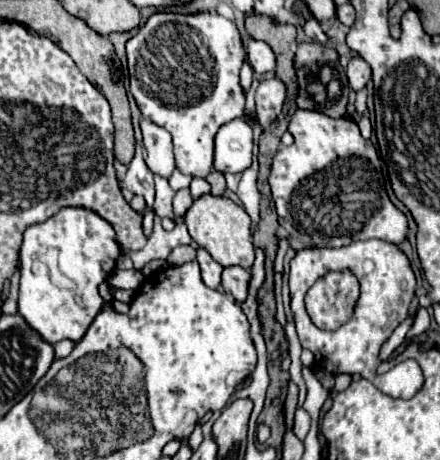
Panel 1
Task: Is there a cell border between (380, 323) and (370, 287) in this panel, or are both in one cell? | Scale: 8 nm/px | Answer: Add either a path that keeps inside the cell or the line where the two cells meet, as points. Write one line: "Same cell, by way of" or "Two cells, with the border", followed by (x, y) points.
Same cell, by way of (378, 305)

